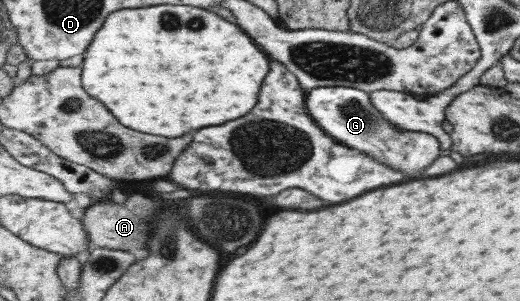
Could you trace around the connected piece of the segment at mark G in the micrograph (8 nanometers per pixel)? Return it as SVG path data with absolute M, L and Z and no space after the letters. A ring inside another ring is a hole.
M323 86L305 91L304 103L309 117L331 139L361 153L367 153L375 161L403 168L405 172L421 172L439 156L437 139L430 134L413 130L397 130L373 108L369 93L345 86Z

